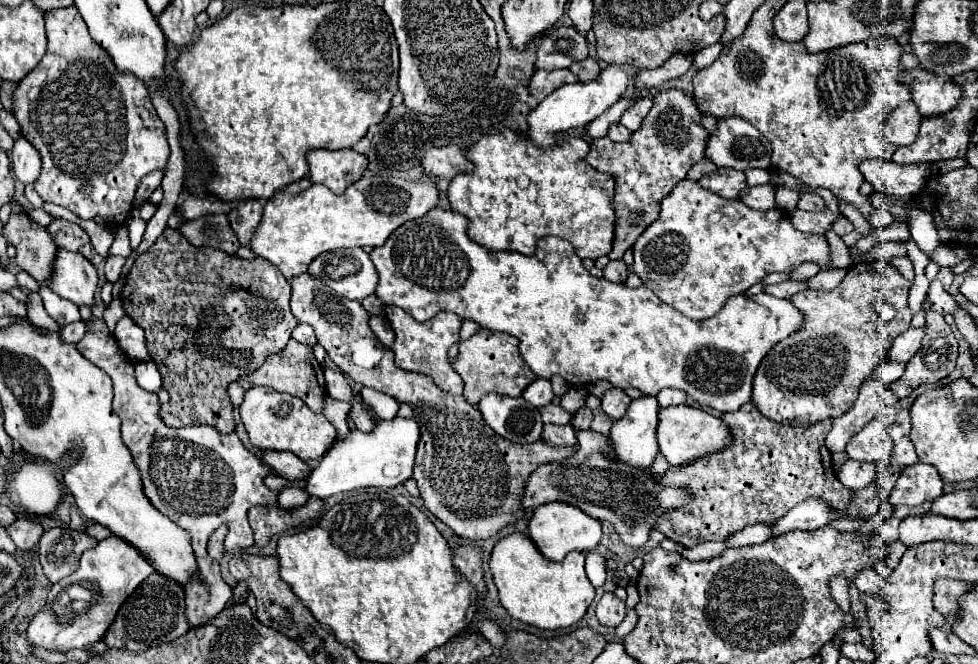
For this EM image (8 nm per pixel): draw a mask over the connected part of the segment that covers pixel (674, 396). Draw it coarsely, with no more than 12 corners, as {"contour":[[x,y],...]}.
{"contour":[[662,389],[656,395],[660,407],[686,403],[686,393]]}

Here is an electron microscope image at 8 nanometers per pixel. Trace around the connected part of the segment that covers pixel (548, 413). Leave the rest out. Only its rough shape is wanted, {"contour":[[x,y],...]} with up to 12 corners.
{"contour":[[560,405],[542,407],[544,423],[566,425],[572,419]]}

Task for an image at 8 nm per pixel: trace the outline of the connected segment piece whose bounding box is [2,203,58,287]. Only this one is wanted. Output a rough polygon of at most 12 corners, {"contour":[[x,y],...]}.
{"contour":[[12,203],[2,235],[14,261],[42,287],[58,247]]}

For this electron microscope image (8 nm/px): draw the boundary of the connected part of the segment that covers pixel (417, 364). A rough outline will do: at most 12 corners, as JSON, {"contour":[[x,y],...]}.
{"contour":[[384,309],[396,333],[392,351],[404,371],[424,373],[450,393],[464,381],[448,363],[462,319],[438,313],[418,323]]}

